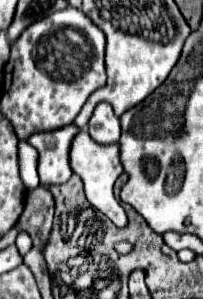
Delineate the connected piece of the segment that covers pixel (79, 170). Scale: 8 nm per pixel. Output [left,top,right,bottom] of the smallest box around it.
[71,131,127,227]

